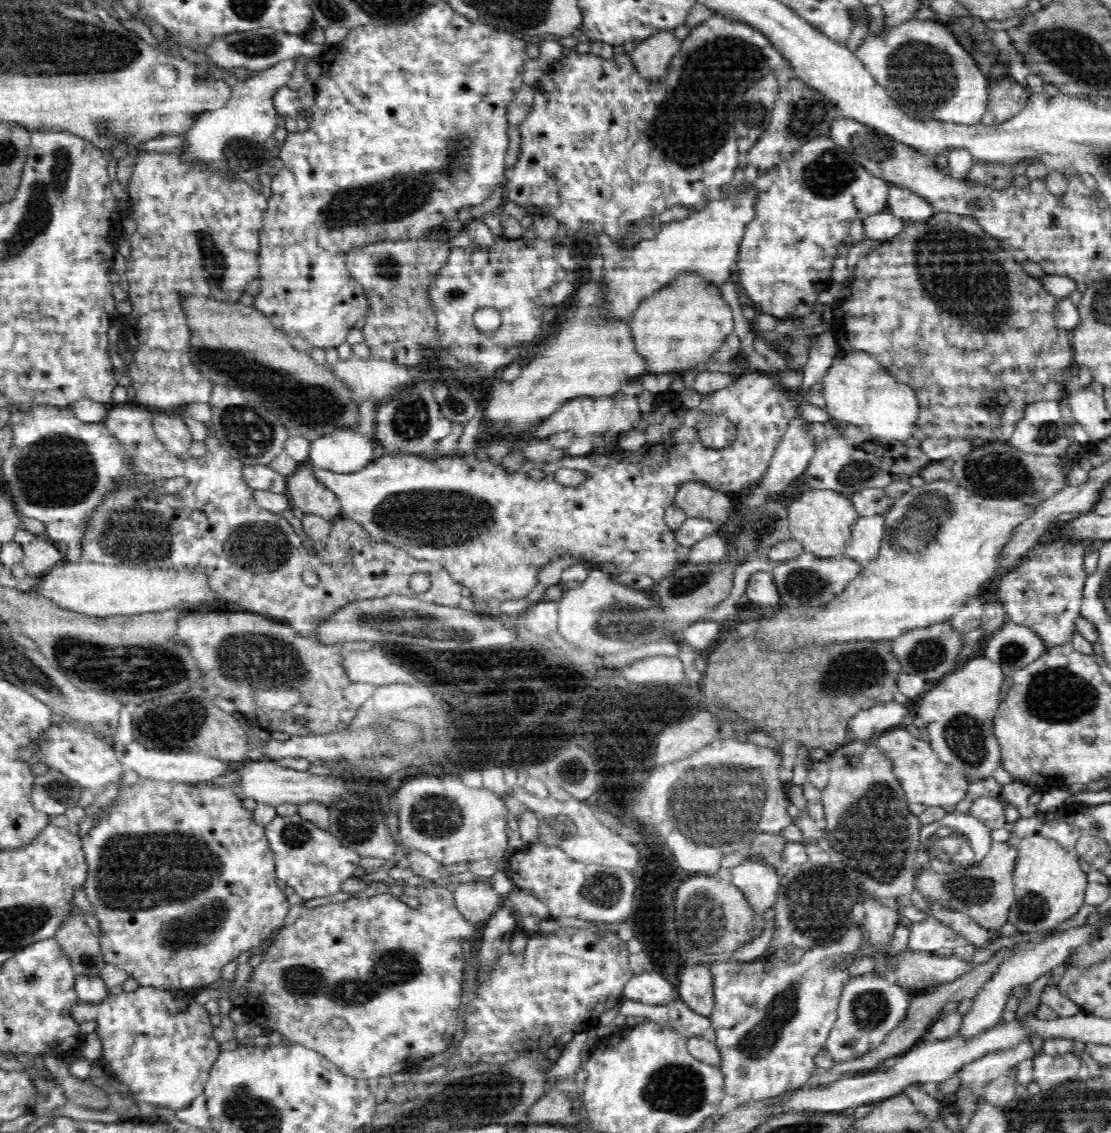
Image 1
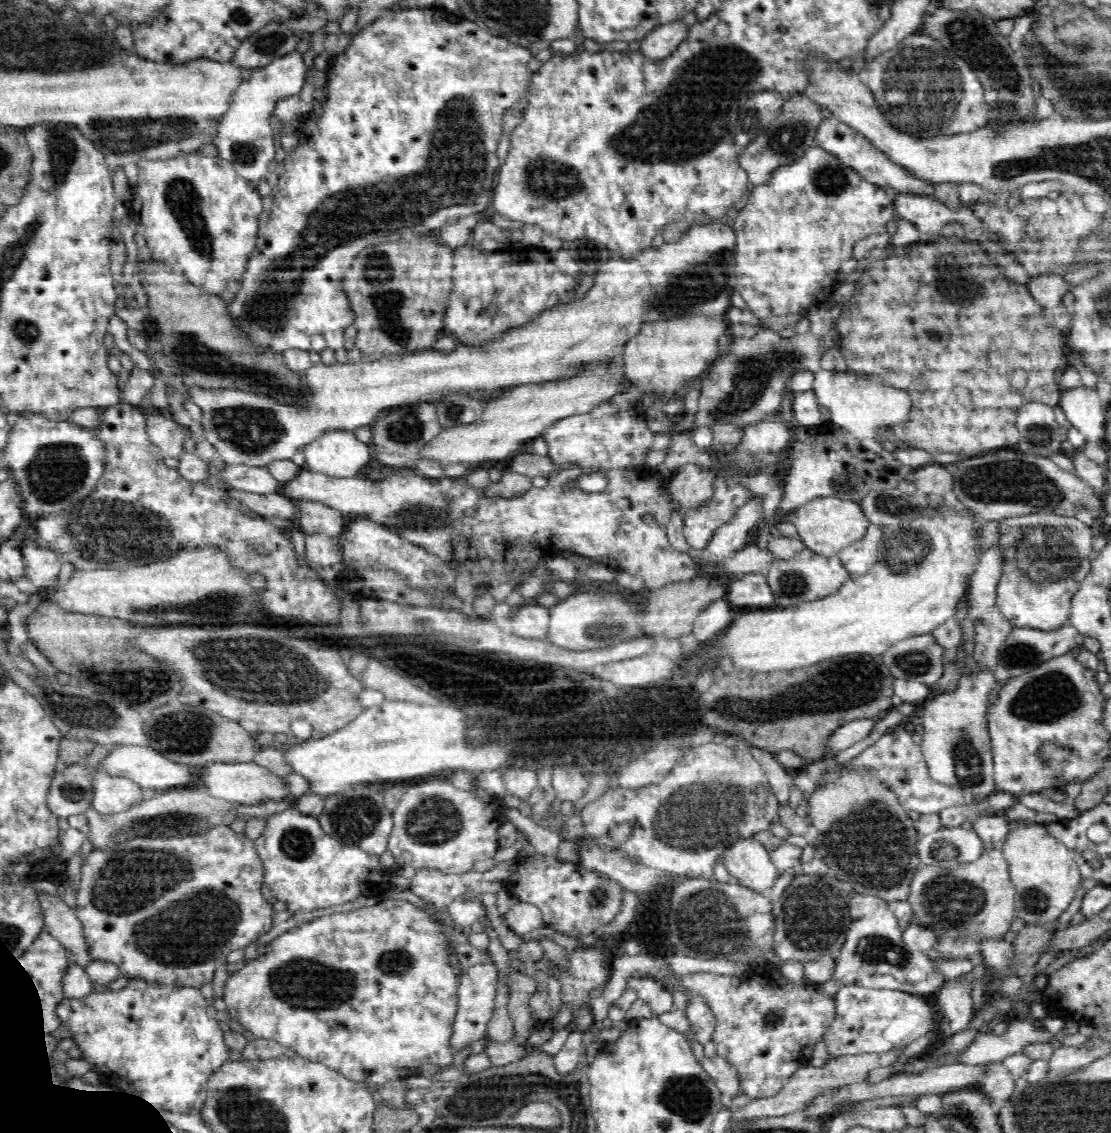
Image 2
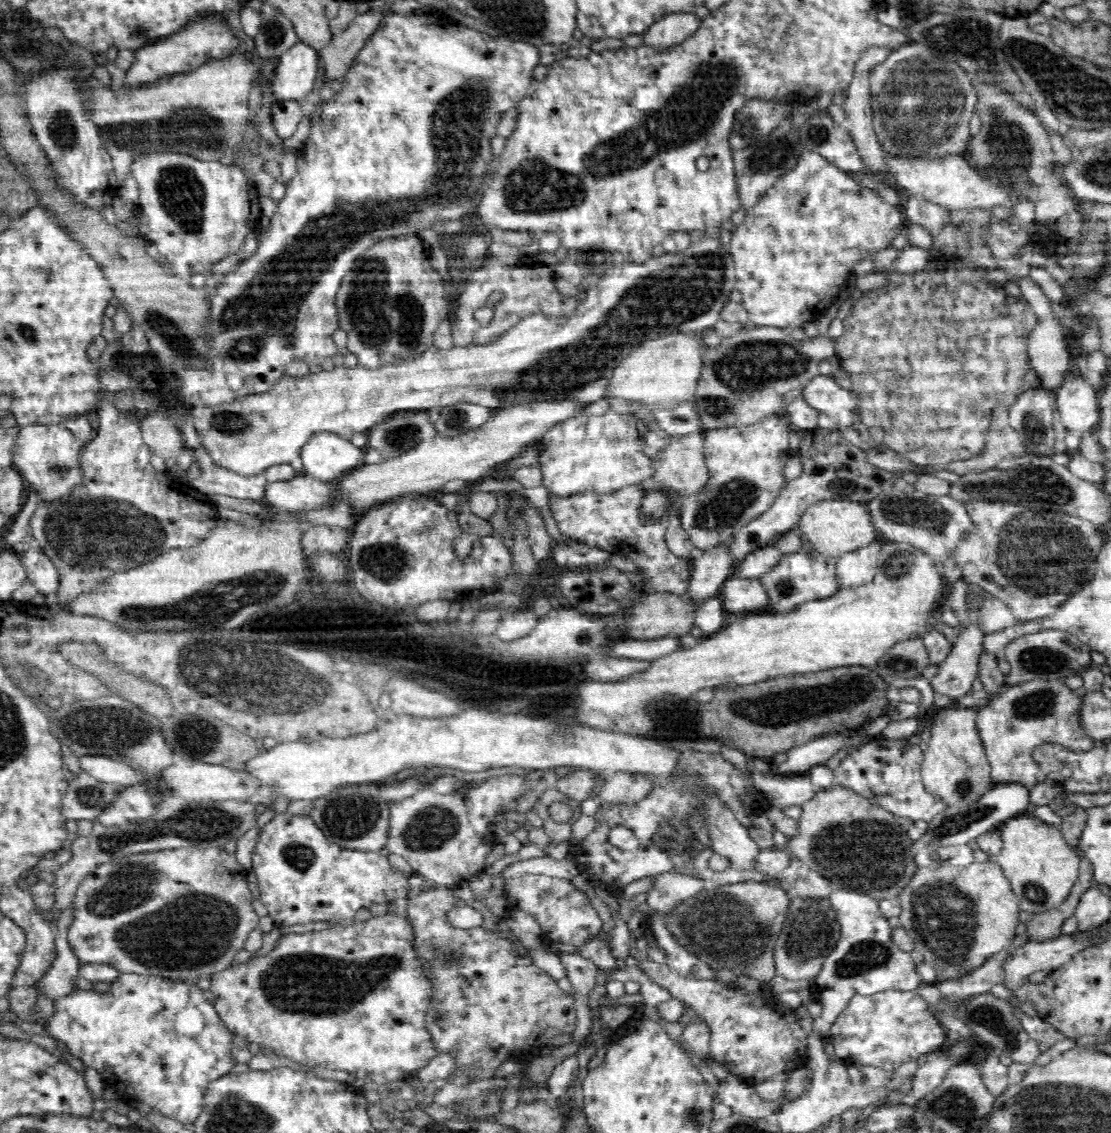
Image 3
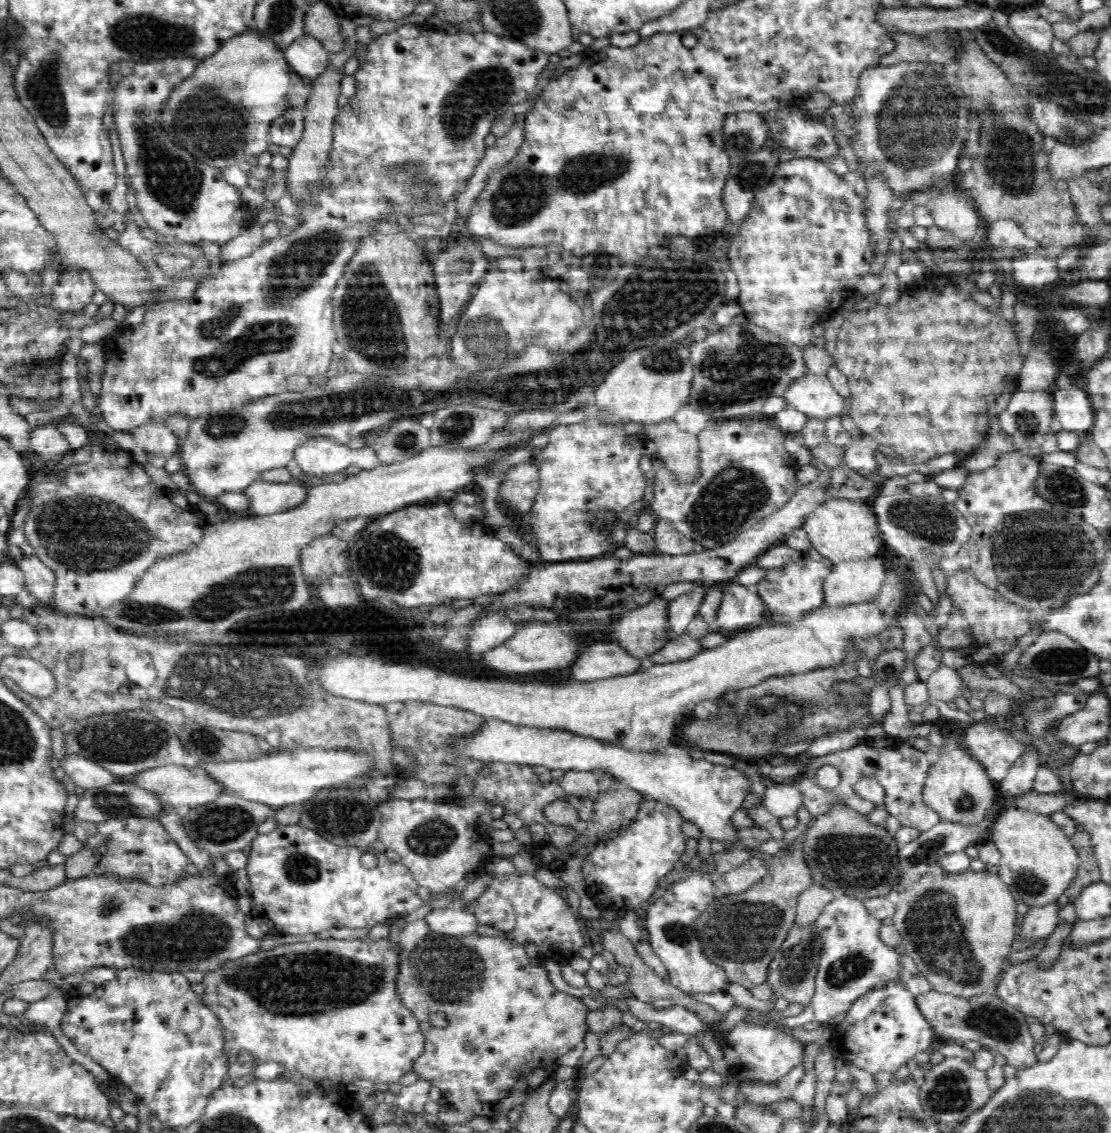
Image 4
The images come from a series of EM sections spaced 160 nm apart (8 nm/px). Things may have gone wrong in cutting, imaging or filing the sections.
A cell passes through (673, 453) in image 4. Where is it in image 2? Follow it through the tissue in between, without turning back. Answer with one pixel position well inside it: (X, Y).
(692, 486)

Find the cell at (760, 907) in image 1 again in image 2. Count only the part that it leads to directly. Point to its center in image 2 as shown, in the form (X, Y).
(751, 865)

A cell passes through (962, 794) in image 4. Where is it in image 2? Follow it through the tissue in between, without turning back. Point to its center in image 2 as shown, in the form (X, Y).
(957, 747)

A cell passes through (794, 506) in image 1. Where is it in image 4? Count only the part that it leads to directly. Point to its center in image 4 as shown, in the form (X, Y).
(841, 530)

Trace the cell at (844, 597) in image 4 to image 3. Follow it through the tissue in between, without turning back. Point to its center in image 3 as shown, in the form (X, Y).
(859, 568)

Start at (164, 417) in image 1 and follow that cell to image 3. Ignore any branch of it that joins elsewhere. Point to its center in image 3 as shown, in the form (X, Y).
(159, 434)

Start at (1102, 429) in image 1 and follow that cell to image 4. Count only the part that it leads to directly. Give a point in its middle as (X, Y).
(1072, 407)

